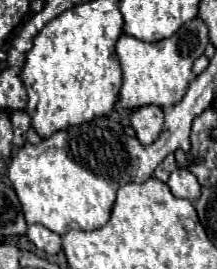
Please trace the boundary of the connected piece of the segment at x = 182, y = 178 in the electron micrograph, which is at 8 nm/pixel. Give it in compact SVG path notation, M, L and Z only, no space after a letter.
M177 169L175 173L171 173L167 185L171 187L173 195L177 195L177 197L185 197L189 201L195 201L201 197L201 185L189 169Z

